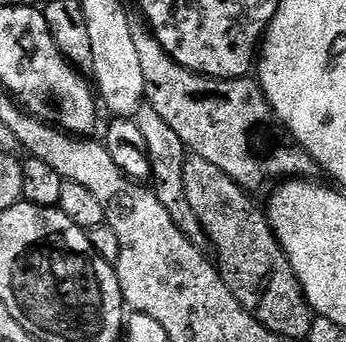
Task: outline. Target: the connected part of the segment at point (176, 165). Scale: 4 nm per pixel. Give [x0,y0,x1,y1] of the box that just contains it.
[134,106,206,245]

